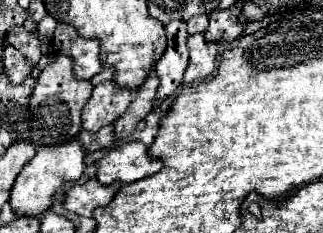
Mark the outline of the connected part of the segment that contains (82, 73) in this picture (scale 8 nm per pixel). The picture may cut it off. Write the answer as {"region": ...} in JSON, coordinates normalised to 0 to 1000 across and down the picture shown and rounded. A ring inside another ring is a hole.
{"region":[[[183,103],[164,146],[164,197],[183,232],[226,240],[232,258],[232,326],[251,343],[288,335],[300,309],[319,300],[313,266],[313,180],[294,163],[251,163],[232,146],[232,120],[214,103]]]}

